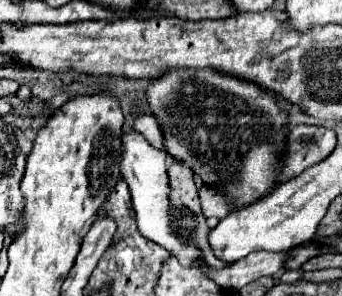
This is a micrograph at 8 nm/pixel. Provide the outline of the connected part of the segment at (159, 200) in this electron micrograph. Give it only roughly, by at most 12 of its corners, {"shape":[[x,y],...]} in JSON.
{"shape":[[134,129],[122,139],[120,175],[130,187],[140,233],[178,255],[170,227],[168,155]]}

